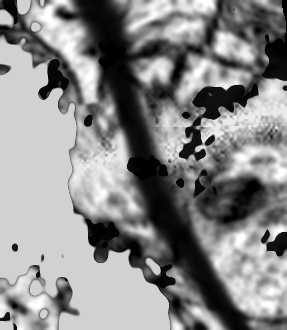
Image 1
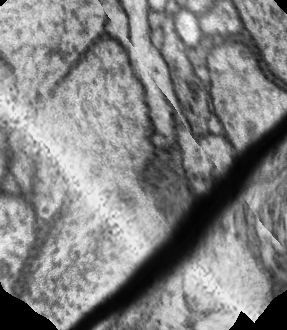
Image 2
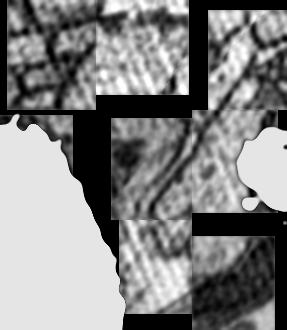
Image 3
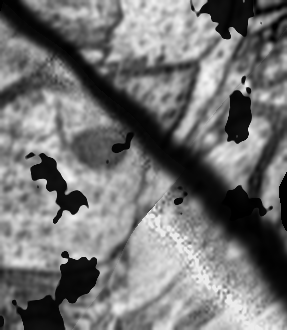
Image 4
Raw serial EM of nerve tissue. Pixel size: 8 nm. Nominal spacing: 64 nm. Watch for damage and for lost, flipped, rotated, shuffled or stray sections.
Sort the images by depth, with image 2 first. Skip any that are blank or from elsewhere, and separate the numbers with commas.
2, 4, 1, 3

